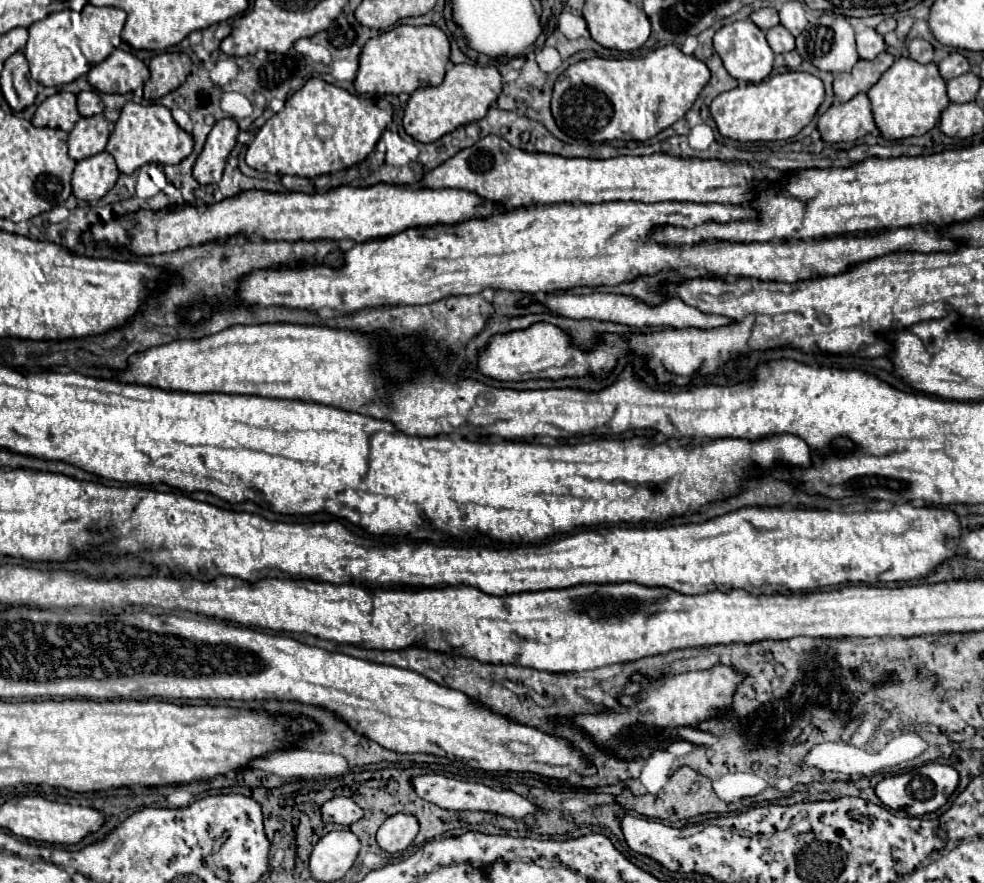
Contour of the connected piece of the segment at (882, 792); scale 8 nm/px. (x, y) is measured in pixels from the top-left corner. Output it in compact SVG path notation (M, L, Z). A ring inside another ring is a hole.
M927 763L923 767L917 767L913 771L897 773L897 775L887 775L883 781L877 783L875 793L881 799L881 803L889 809L905 809L909 815L919 817L925 813L933 813L939 807L947 803L951 793L957 789L959 775L951 765L941 765L941 763Z

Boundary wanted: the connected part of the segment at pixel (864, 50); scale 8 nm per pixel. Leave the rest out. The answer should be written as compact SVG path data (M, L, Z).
M871 27L863 29L861 33L857 33L857 51L861 59L875 59L879 53L885 51L883 37Z

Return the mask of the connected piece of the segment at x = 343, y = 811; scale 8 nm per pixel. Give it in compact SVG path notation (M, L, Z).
M333 797L327 803L323 803L319 807L323 821L327 823L339 823L339 825L351 825L355 821L359 821L363 817L363 811L359 805L355 805L355 801L351 801L349 797Z

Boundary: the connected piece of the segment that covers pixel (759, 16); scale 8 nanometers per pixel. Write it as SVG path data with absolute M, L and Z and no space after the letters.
M765 7L765 9L755 11L755 13L751 15L751 21L753 21L753 23L759 27L759 29L767 31L767 29L771 29L771 27L779 25L779 13L777 13L777 9Z

